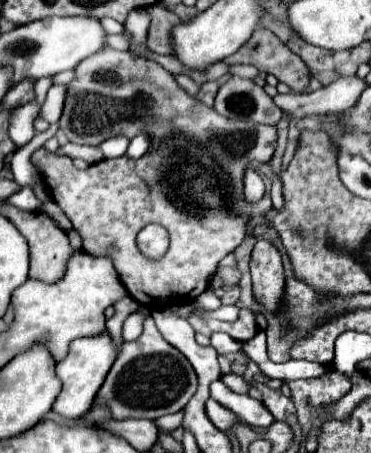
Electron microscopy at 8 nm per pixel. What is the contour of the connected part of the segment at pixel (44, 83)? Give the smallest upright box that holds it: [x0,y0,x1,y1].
[34,76,52,104]

